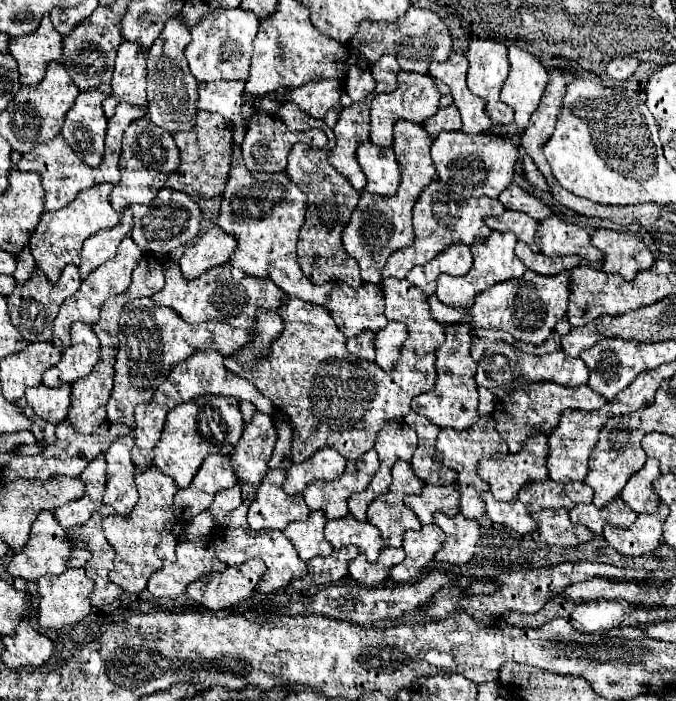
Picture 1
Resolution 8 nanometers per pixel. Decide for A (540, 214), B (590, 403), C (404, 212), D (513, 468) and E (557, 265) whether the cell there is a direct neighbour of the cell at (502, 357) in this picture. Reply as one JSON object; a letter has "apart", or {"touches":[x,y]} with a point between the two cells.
{"A":"apart","B":{"touches":[543,381]},"C":"apart","D":"apart","E":"apart"}

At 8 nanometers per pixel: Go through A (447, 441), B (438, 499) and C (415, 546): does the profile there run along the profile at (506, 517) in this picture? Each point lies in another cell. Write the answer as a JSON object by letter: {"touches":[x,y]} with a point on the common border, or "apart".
{"A":{"touches":[484,501]},"B":"apart","C":"apart"}

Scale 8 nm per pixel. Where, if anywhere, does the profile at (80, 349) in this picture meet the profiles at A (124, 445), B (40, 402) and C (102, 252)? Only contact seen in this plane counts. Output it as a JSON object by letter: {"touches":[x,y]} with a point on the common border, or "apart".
{"A":"apart","B":{"touches":[55,387]},"C":"apart"}

